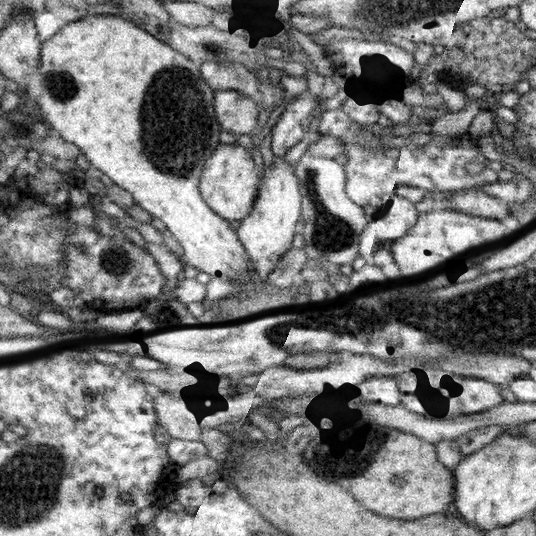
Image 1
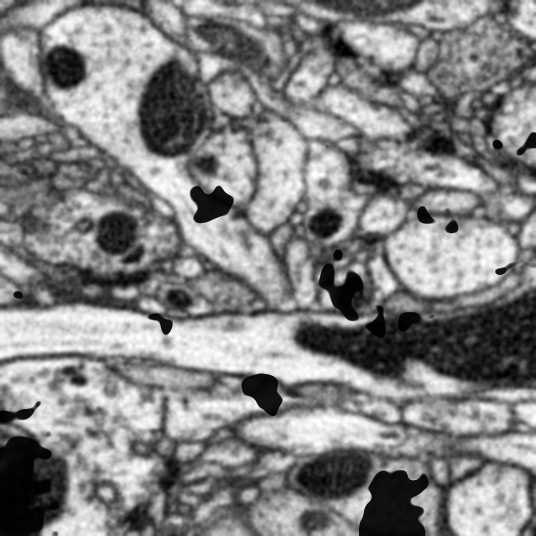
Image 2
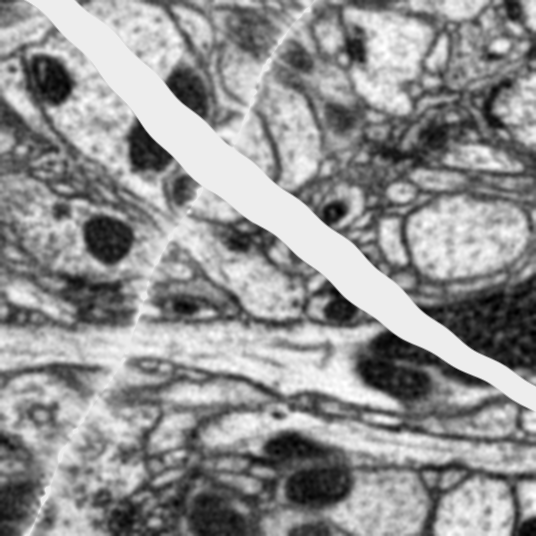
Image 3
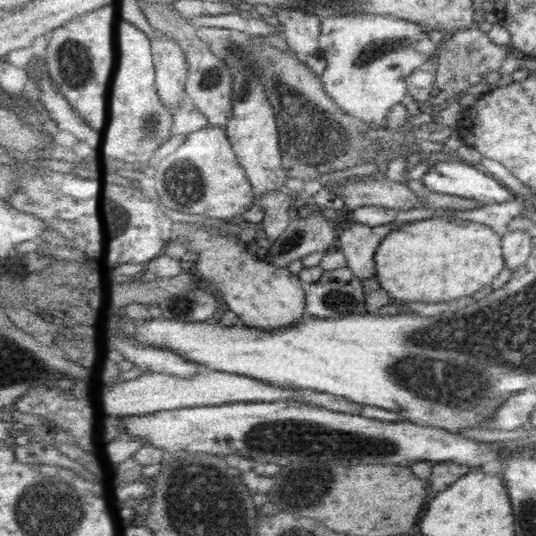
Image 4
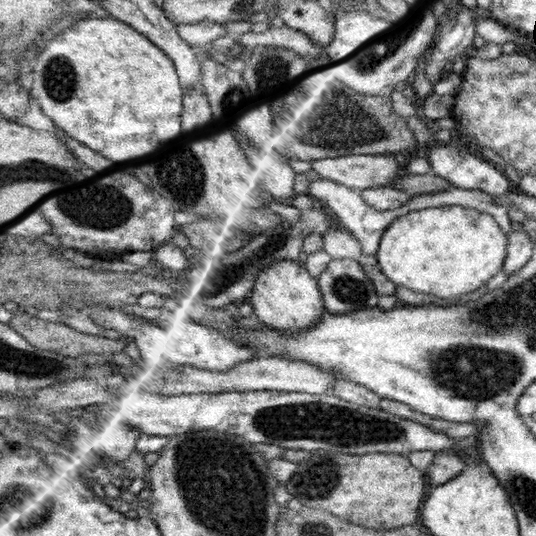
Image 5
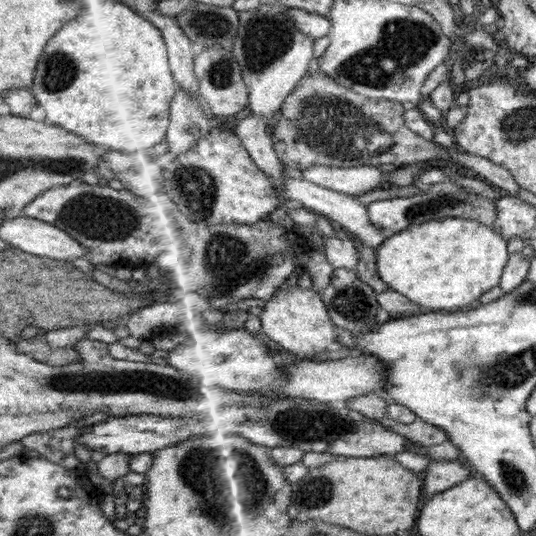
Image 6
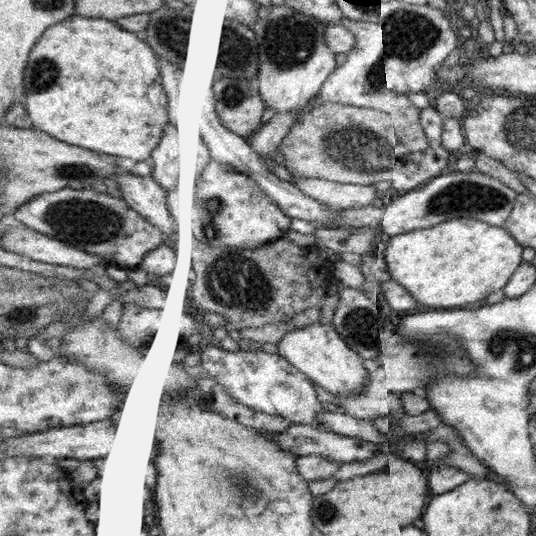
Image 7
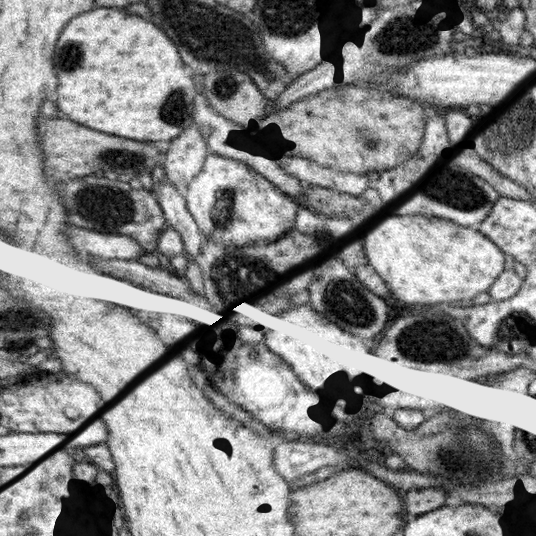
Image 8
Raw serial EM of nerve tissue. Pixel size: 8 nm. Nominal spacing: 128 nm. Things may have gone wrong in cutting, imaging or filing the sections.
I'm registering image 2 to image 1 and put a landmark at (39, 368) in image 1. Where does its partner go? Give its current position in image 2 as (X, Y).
(50, 377)

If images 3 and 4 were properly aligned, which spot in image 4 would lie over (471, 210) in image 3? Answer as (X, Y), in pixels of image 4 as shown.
(445, 234)

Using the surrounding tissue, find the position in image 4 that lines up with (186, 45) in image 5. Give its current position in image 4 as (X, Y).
(160, 23)

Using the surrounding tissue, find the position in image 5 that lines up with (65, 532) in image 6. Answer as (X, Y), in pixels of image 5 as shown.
(60, 514)

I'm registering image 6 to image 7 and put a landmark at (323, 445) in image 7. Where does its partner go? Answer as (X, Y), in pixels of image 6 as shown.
(310, 427)

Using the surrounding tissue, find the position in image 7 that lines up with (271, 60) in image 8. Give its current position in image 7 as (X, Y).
(276, 77)

